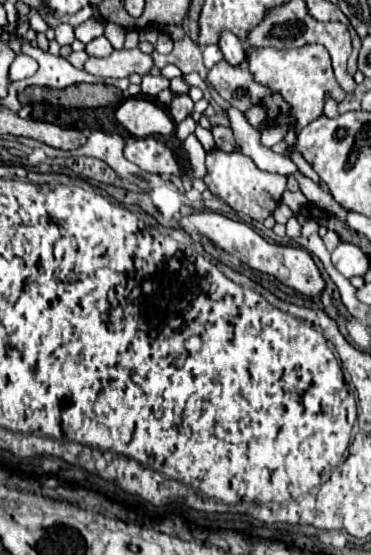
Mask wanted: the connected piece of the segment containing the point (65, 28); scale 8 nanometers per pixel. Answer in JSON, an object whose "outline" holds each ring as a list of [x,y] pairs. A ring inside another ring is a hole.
{"outline":[[[59,24],[59,26],[55,26],[55,40],[59,42],[59,46],[71,44],[75,40],[73,26],[71,24]]]}

